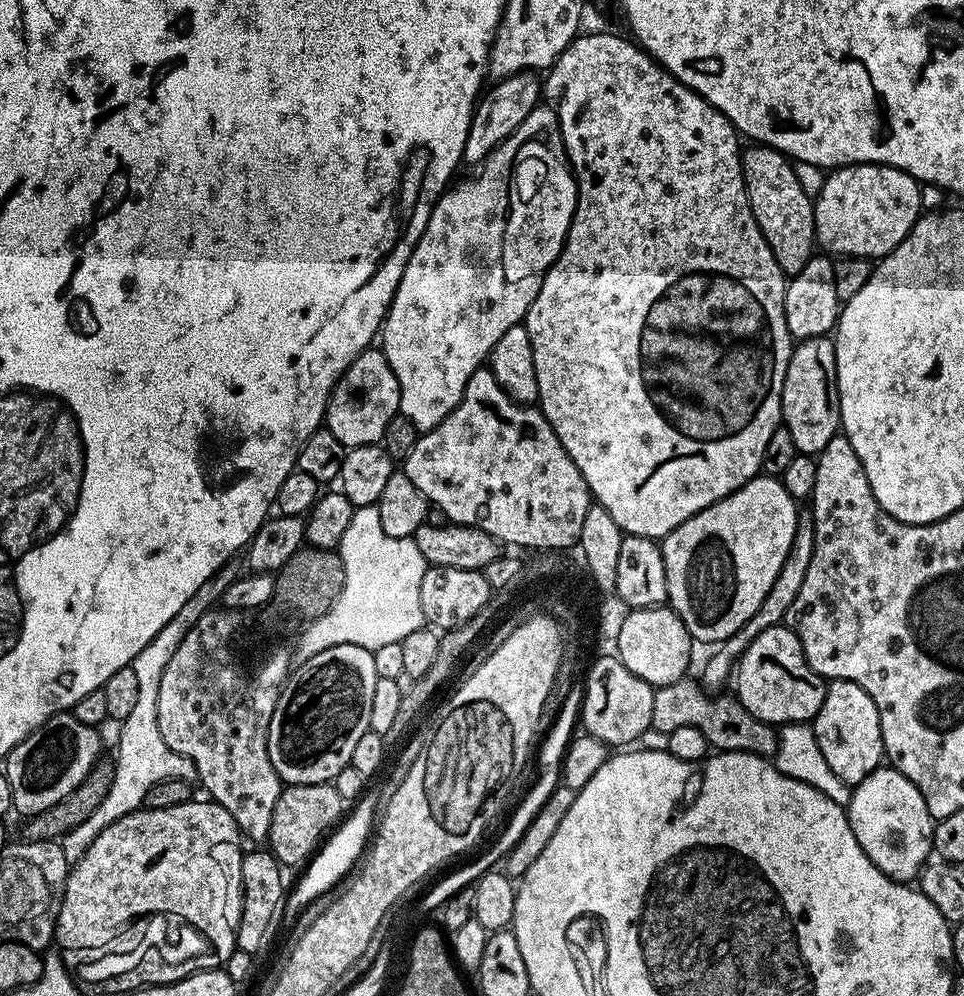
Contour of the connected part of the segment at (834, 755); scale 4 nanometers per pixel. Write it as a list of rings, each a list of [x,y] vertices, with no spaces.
[[[845,680],[831,681],[824,689],[824,701],[811,726],[814,738],[818,738],[822,758],[826,758],[830,770],[838,774],[843,784],[861,784],[870,773],[881,767],[885,755],[878,706],[874,706],[874,698],[870,698],[862,686]]]

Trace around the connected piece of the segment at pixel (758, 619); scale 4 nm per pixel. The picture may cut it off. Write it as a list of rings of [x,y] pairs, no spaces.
[[[804,510],[799,513],[796,522],[796,533],[794,534],[794,542],[790,546],[790,554],[786,558],[786,562],[782,562],[782,570],[778,570],[778,578],[774,578],[774,586],[770,586],[766,598],[762,598],[762,606],[758,606],[758,610],[754,610],[751,618],[733,636],[722,641],[719,647],[715,649],[717,652],[705,662],[704,669],[701,670],[700,676],[698,675],[699,683],[709,693],[719,693],[723,689],[720,687],[727,680],[729,683],[733,679],[734,669],[741,654],[752,645],[754,638],[758,638],[758,634],[762,634],[762,630],[770,630],[777,627],[787,617],[790,610],[790,602],[794,602],[794,597],[798,594],[798,589],[806,578],[806,569],[809,568],[810,558],[813,555],[814,522],[812,521],[811,511]]]

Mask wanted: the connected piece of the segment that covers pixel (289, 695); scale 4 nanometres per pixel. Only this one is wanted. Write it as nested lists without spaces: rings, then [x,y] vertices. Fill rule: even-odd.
[[[332,644],[330,650],[314,654],[314,658],[289,675],[280,691],[274,718],[270,718],[268,735],[270,762],[274,762],[274,770],[285,785],[326,784],[335,781],[336,775],[351,765],[354,745],[370,731],[370,701],[374,699],[376,678],[372,652],[353,644]]]

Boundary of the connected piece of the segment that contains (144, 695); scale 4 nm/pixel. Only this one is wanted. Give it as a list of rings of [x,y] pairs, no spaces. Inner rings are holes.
[[[237,554],[229,558],[202,586],[198,586],[198,590],[186,600],[182,609],[178,610],[178,614],[132,660],[130,666],[134,670],[134,674],[137,675],[137,704],[133,707],[129,717],[121,721],[119,725],[118,750],[116,756],[114,755],[114,778],[110,784],[110,790],[107,791],[106,798],[102,800],[94,814],[86,818],[84,822],[79,823],[74,831],[70,831],[67,835],[61,837],[60,845],[70,866],[75,864],[78,858],[86,852],[90,842],[106,826],[130,812],[137,811],[144,801],[146,792],[150,790],[151,786],[154,786],[155,782],[162,782],[170,777],[182,778],[190,782],[197,777],[194,764],[184,755],[170,750],[170,746],[166,744],[165,739],[161,736],[161,731],[158,730],[158,691],[161,686],[163,671],[166,670],[166,665],[170,662],[171,655],[174,654],[179,643],[182,642],[182,639],[194,626],[198,618],[223,597],[230,584],[236,581],[240,575],[243,575],[246,569],[247,557],[245,555]]]

